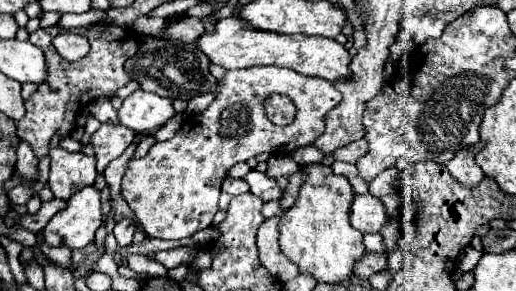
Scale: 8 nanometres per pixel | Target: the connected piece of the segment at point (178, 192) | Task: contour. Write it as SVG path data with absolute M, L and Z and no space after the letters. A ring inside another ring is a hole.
M245 68L245 70L227 70L221 92L215 98L215 102L201 112L193 122L185 122L181 130L165 142L155 142L149 152L143 158L135 158L129 162L127 172L123 176L121 194L127 200L129 208L135 212L135 218L141 222L145 234L149 238L159 240L183 240L193 236L197 230L209 228L213 222L215 212L219 210L219 194L221 194L221 182L229 174L229 170L243 160L249 160L261 152L269 154L283 154L293 152L295 148L307 146L315 142L317 136L325 130L325 114L335 108L341 102L341 92L323 78L315 76L303 76L289 68ZM273 94L287 94L291 101L297 106L295 122L289 126L277 126L273 124L265 114L265 100Z

